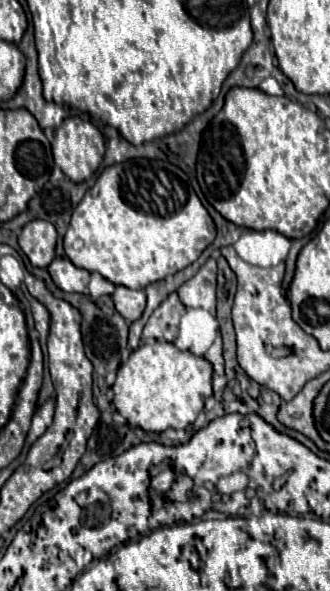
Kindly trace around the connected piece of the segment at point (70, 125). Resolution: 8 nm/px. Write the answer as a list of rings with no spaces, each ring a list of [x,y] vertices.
[[[78,116],[66,118],[54,132],[54,164],[72,180],[88,180],[104,156],[104,138],[100,130]]]

